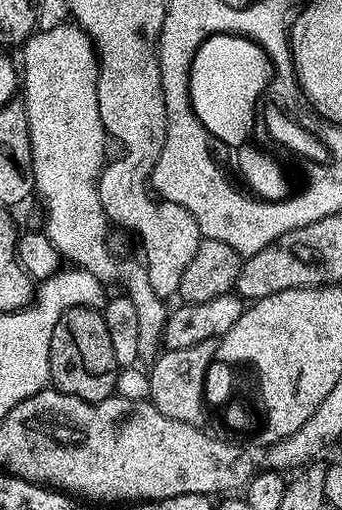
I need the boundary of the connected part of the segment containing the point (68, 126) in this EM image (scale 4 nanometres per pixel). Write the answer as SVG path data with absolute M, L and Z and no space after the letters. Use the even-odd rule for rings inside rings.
M74 23L53 27L52 30L36 31L21 46L21 99L29 115L29 139L33 151L33 175L35 176L35 193L43 200L43 209L47 212L42 228L49 243L57 247L60 256L72 266L89 271L104 286L120 285L131 298L133 307L137 307L137 318L143 317L143 333L151 341L151 333L159 334L159 321L167 321L169 312L166 300L149 285L146 266L138 259L119 261L117 254L111 250L108 231L111 231L107 216L100 205L98 191L99 174L103 172L105 156L103 145L99 141L83 141L83 133L99 133L101 126L95 108L95 84L99 74L99 58L95 56L95 47L91 44L84 29Z

